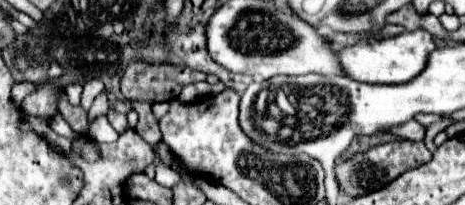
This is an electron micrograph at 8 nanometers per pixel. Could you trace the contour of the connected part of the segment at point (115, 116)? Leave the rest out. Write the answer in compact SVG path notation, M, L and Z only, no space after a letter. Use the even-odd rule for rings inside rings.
M110 110L110 112L108 112L108 120L110 120L110 124L114 126L114 130L118 130L118 132L124 132L124 130L130 128L124 114L118 114L118 112L112 112L112 110Z

